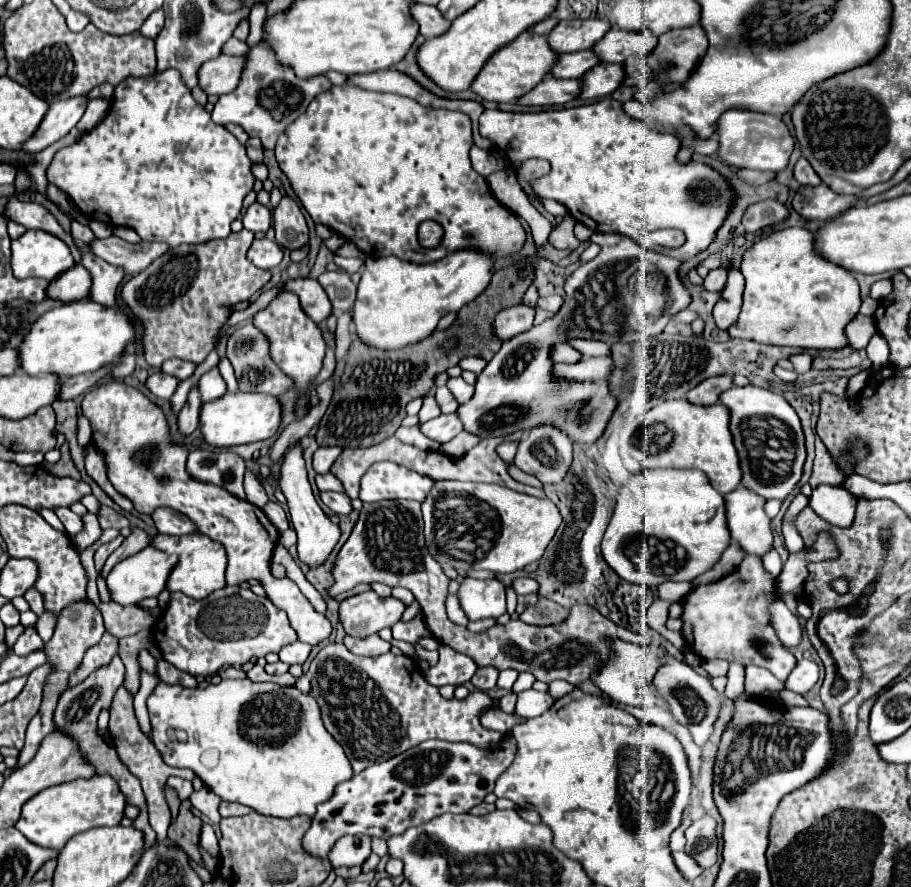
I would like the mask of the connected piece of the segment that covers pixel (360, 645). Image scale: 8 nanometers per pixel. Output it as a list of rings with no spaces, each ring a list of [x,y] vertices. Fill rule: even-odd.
[[[377,634],[369,636],[369,638],[351,638],[351,636],[345,636],[343,644],[347,646],[349,652],[361,654],[361,656],[379,656],[379,654],[385,654],[385,652],[391,650],[391,644],[381,640]]]

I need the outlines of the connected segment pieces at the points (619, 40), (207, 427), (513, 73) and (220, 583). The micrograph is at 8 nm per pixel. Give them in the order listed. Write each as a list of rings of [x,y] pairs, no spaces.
[[[611,28],[607,36],[603,36],[591,50],[601,56],[601,62],[617,62],[621,64],[625,58],[639,54],[647,56],[657,46],[657,36],[649,30],[645,32],[625,32],[619,28]]]
[[[223,394],[213,402],[201,406],[199,430],[203,440],[213,448],[231,448],[239,444],[251,444],[277,434],[281,422],[281,406],[277,398],[269,394]]]
[[[523,32],[517,40],[513,40],[513,44],[505,44],[501,52],[493,52],[493,56],[489,56],[485,68],[481,68],[477,80],[473,80],[471,90],[489,102],[513,102],[535,88],[549,74],[555,58],[557,54],[551,52],[545,36]]]
[[[157,534],[151,542],[153,548],[169,552],[169,554],[177,554],[179,562],[173,568],[173,572],[169,574],[167,580],[167,590],[169,592],[183,592],[185,596],[191,596],[195,600],[201,600],[205,596],[209,596],[213,590],[225,588],[225,566],[227,566],[227,556],[225,556],[225,548],[221,544],[217,544],[215,540],[201,536],[201,534],[189,534],[189,536],[165,536],[165,534]]]

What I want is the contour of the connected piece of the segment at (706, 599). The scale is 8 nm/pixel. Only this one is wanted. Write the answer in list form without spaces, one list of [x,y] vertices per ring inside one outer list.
[[[747,556],[737,572],[721,580],[693,588],[683,602],[683,636],[691,650],[701,658],[727,658],[735,662],[751,662],[771,670],[781,682],[795,668],[795,656],[780,643],[771,624],[770,605],[785,593],[775,588],[775,580],[765,572],[761,558]]]

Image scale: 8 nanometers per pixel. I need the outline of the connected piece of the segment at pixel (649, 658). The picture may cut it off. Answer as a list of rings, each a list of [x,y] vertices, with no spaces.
[[[621,640],[613,642],[615,656],[593,676],[595,686],[599,686],[611,700],[617,700],[619,704],[625,706],[637,706],[637,708],[647,708],[647,706],[657,706],[657,700],[651,690],[651,680],[655,676],[655,670],[659,666],[657,650],[653,646],[639,646],[639,644],[627,644]]]

